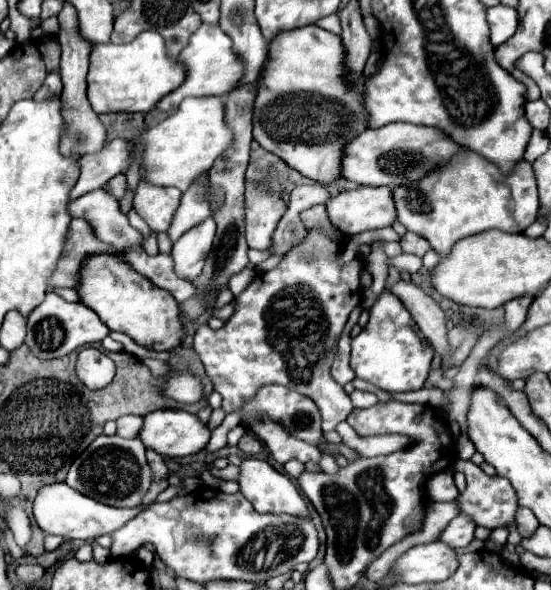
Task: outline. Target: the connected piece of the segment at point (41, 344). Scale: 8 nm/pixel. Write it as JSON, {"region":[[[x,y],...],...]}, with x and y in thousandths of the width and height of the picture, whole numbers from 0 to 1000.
{"region":[[[98,495],[83,498],[83,508],[54,532],[51,539],[51,566],[47,566],[47,586],[58,593],[76,610],[94,610],[94,607],[113,607],[123,603],[131,593],[152,586],[152,583],[171,583],[181,580],[189,569],[196,569],[200,559],[196,553],[178,539],[178,532],[152,519],[149,512],[127,515],[116,505],[109,505]]]}

